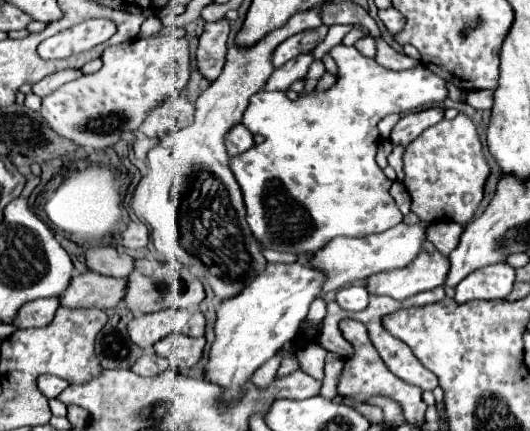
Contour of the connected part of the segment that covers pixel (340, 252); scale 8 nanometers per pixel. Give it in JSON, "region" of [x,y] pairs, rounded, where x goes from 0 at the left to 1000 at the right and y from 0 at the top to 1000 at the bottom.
{"region":[[[791,513],[779,522],[753,517],[753,522],[745,522],[723,541],[711,541],[711,545],[670,550],[670,555],[666,550],[628,555],[606,582],[598,582],[598,592],[591,596],[591,619],[617,638],[617,652],[609,661],[609,680],[636,675],[640,666],[651,666],[662,652],[692,647],[696,638],[708,638],[708,633],[764,619],[798,582],[798,564],[806,555],[806,531],[809,531],[809,517],[802,517],[802,513]]]}

